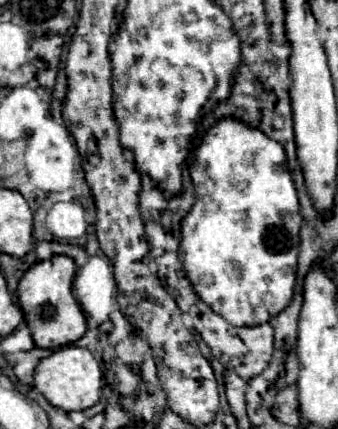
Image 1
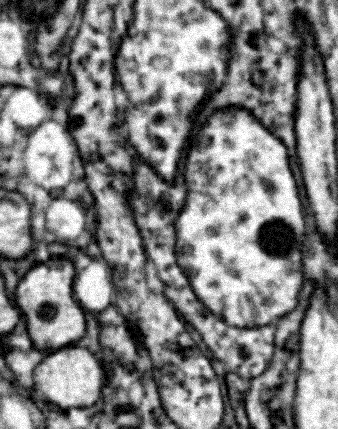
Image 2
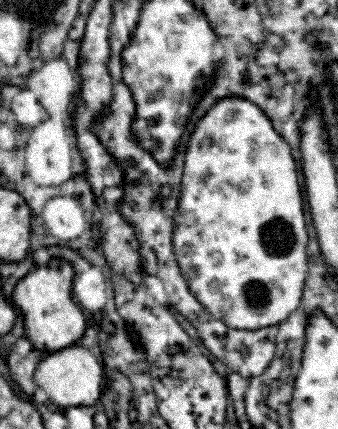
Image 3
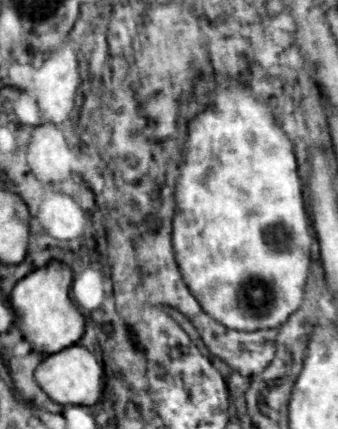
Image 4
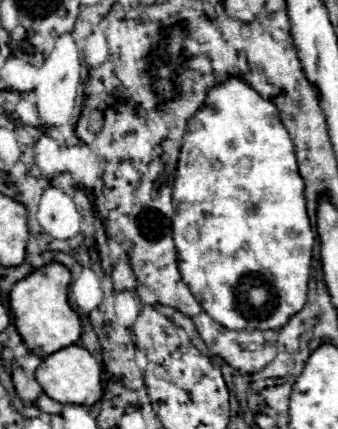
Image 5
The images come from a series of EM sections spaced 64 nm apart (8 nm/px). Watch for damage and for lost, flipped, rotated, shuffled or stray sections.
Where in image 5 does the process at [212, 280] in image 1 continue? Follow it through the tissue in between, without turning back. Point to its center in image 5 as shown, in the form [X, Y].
[242, 233]

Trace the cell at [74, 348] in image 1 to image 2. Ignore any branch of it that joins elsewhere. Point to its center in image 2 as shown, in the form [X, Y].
[72, 377]

